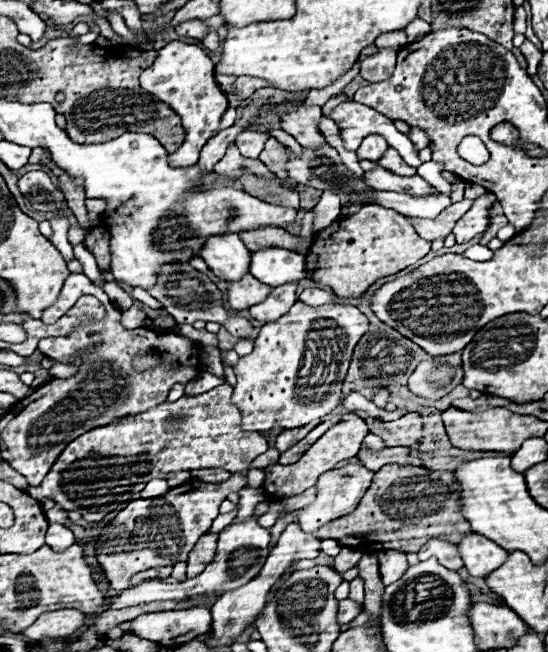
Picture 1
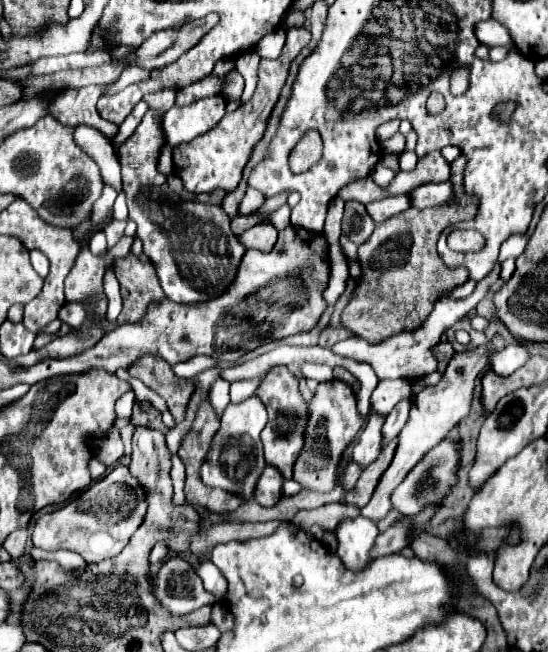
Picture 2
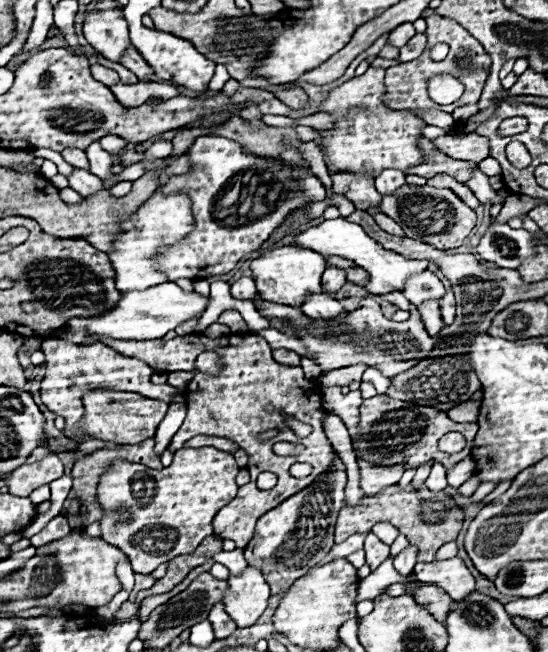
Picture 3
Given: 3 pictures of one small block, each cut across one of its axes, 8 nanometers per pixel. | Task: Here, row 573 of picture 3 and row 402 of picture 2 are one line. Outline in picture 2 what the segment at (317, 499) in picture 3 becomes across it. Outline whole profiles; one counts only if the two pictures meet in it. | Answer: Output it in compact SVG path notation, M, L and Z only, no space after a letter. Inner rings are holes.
M276 366L264 376L262 384L256 390L256 396L260 396L262 404L268 410L268 424L262 432L264 458L270 466L276 466L286 480L290 480L294 462L304 450L304 432L308 426L308 402L300 394L298 376L292 374L286 366Z

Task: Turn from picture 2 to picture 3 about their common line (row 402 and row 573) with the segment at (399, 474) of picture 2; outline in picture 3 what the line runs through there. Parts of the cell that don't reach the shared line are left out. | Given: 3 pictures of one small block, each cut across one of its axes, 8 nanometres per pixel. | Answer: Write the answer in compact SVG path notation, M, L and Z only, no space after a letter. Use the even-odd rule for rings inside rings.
M450 558L450 560L436 560L430 564L416 564L410 578L440 586L446 594L450 594L452 600L460 600L474 592L474 576L466 568L462 558Z

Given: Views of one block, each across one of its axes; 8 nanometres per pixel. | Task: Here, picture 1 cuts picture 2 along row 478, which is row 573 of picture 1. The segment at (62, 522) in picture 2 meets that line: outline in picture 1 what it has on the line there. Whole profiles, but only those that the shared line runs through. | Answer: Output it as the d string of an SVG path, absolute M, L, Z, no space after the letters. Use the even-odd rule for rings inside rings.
M234 474L230 480L222 484L208 484L200 480L190 480L180 488L172 488L164 496L158 498L140 498L128 502L124 510L116 514L116 518L108 524L116 530L118 544L122 546L114 554L100 554L100 566L110 582L112 590L126 590L130 586L130 578L136 572L156 568L156 566L172 566L176 560L186 562L188 552L198 542L200 534L206 534L218 516L218 508L222 500L230 492L238 492L246 486L246 474Z

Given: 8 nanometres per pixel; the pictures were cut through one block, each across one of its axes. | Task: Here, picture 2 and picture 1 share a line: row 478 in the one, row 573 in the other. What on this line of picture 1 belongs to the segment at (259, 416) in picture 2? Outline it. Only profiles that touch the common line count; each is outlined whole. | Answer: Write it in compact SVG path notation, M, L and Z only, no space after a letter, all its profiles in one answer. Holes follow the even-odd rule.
M248 518L244 522L234 520L230 526L226 526L220 532L220 540L218 540L218 550L214 560L206 566L206 570L192 578L192 580L184 580L178 584L168 584L162 580L148 580L142 582L134 588L128 588L124 592L120 592L118 596L112 596L104 606L100 606L100 610L96 612L104 612L104 610L120 610L120 608L128 608L128 606L136 606L136 604L144 604L144 602L158 602L158 600L172 600L172 598L190 598L202 592L214 592L214 594L222 594L228 590L234 590L246 582L250 582L252 578L256 578L256 574L260 574L266 556L268 556L268 546L270 546L270 532L266 528L262 528L258 524L256 518Z

